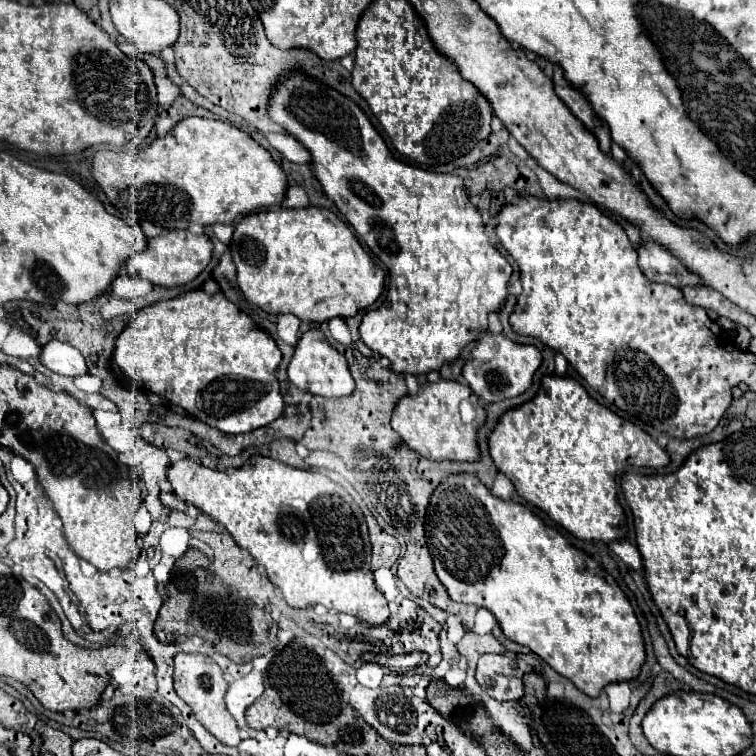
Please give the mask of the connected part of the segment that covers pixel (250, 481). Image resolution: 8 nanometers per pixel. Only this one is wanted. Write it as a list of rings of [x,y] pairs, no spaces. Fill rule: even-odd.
[[[251,456],[235,474],[225,474],[203,464],[183,458],[169,466],[167,480],[179,500],[197,506],[207,516],[223,524],[235,542],[247,550],[267,572],[269,580],[281,588],[283,598],[293,608],[307,608],[323,604],[337,612],[351,614],[363,622],[385,624],[389,618],[389,606],[385,596],[377,590],[371,572],[371,542],[367,534],[365,516],[343,486],[335,484],[323,474],[299,470],[267,456]]]

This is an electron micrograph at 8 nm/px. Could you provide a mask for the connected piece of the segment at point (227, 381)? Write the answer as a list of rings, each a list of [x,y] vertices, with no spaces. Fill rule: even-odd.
[[[189,290],[177,298],[161,300],[139,310],[117,336],[113,360],[127,376],[141,380],[157,396],[167,398],[189,416],[227,434],[243,434],[261,428],[277,420],[285,408],[275,376],[281,362],[281,352],[275,340],[259,330],[255,322],[223,294],[209,296],[203,290]]]

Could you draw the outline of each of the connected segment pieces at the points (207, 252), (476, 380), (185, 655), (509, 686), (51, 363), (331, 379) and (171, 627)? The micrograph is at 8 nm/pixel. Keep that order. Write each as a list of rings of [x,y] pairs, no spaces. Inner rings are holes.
[[[167,230],[161,236],[149,238],[147,248],[143,252],[133,254],[127,260],[127,266],[129,266],[129,274],[149,280],[151,284],[175,286],[175,284],[185,284],[193,280],[209,264],[211,252],[213,252],[213,244],[205,234],[197,236],[197,234],[191,234],[189,230]]]
[[[483,330],[471,348],[471,360],[467,360],[463,366],[463,378],[471,390],[483,398],[483,402],[499,402],[523,394],[529,388],[539,364],[541,352],[535,346],[517,344],[505,334],[491,334]]]
[[[179,652],[175,656],[175,692],[191,706],[193,714],[197,716],[197,720],[223,744],[227,746],[237,746],[239,744],[239,728],[237,722],[233,720],[233,716],[227,712],[225,708],[225,690],[227,690],[227,682],[223,680],[223,672],[221,668],[203,654],[189,654],[189,652]]]
[[[483,654],[477,662],[475,678],[495,700],[521,700],[523,674],[527,662],[507,654]]]
[[[51,340],[47,346],[43,346],[39,360],[45,368],[61,376],[75,378],[87,374],[87,364],[83,354],[77,348],[59,340]]]
[[[319,328],[307,330],[299,338],[299,342],[295,346],[295,352],[293,352],[293,358],[291,358],[289,366],[287,366],[287,376],[297,388],[301,388],[305,392],[311,392],[311,394],[317,394],[317,396],[323,396],[323,398],[349,396],[353,392],[353,388],[355,388],[355,382],[351,378],[345,356],[341,352],[337,352],[327,342],[327,338],[323,336],[323,332]]]
[[[189,548],[171,570],[171,578],[159,584],[163,606],[155,622],[155,636],[163,644],[171,644],[175,636],[201,636],[207,642],[215,642],[215,650],[225,654],[233,662],[251,662],[255,656],[263,656],[273,650],[277,642],[277,620],[271,612],[249,600],[237,600],[223,584],[213,580],[209,560],[201,550]],[[191,588],[195,590],[189,590]]]

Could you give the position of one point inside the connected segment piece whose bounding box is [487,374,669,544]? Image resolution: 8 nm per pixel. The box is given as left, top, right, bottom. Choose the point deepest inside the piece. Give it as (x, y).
(563, 451)

